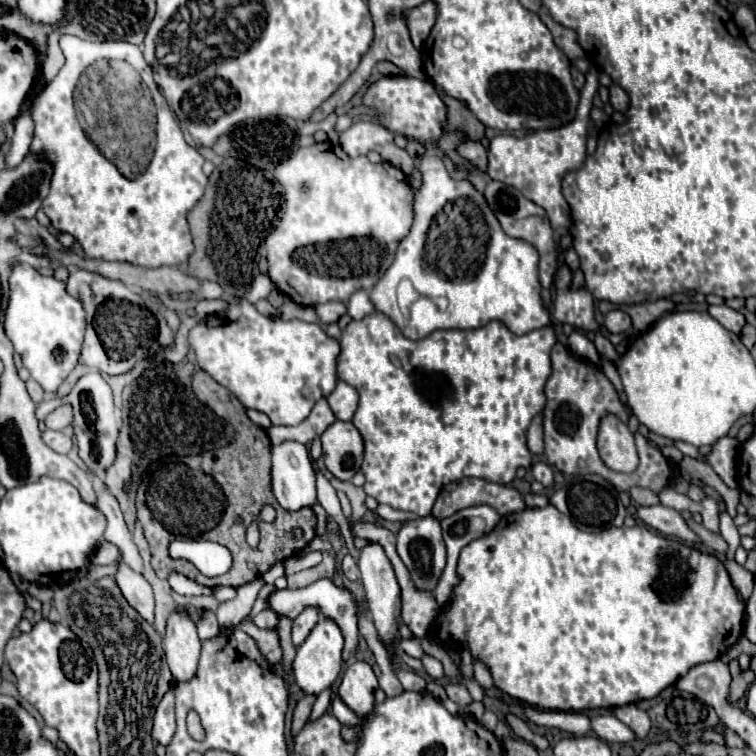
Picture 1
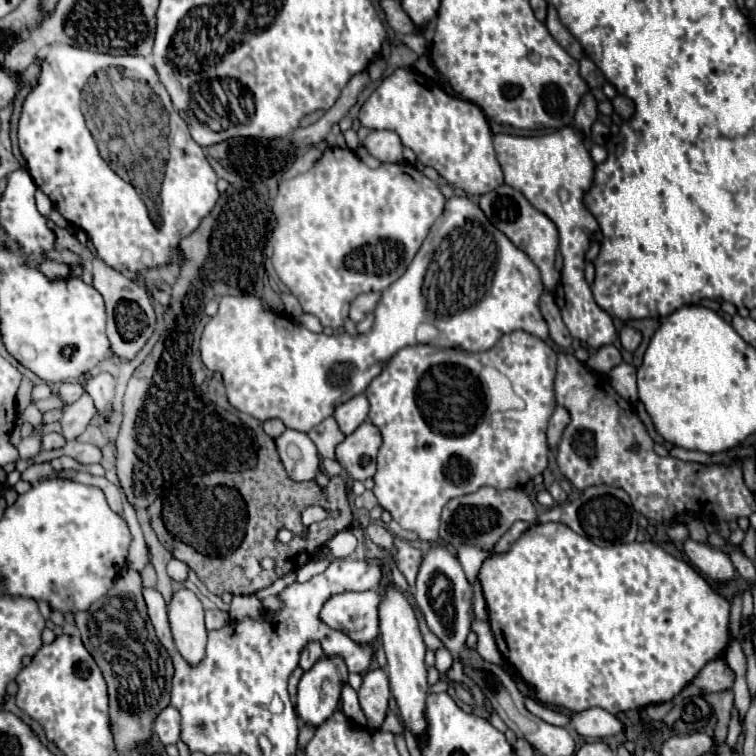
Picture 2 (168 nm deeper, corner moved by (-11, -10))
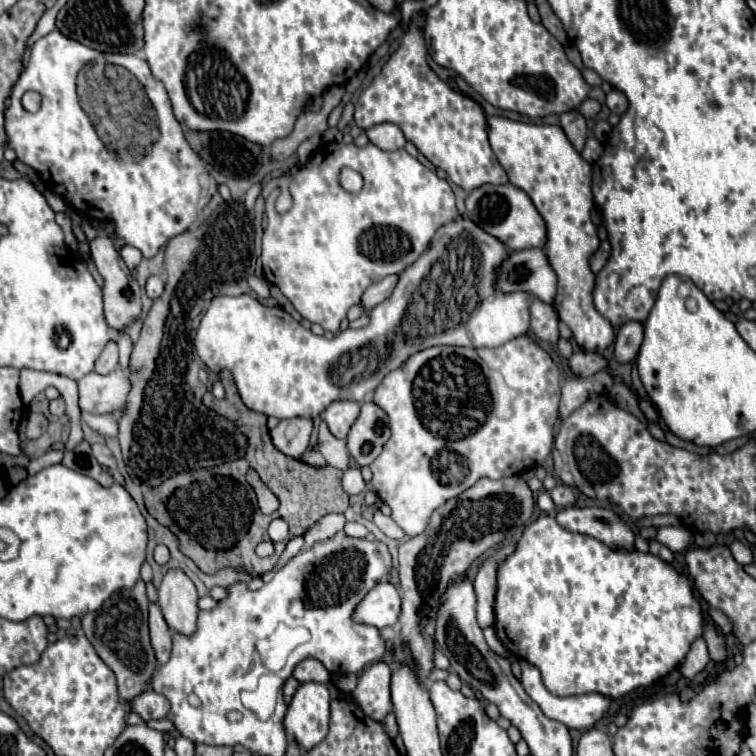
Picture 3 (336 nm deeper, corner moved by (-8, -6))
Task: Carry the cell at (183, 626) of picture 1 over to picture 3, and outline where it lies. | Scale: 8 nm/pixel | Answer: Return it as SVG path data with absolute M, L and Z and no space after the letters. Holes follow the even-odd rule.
M168 570L158 588L158 604L168 626L178 634L194 634L198 618L198 594L182 570Z

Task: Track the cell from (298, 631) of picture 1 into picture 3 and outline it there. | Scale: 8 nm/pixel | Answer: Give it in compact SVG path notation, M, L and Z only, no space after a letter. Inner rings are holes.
M306 658L304 662L300 662L294 670L294 678L298 682L308 682L308 680L314 680L314 682L330 682L330 674L328 670L322 666L320 660L316 658Z

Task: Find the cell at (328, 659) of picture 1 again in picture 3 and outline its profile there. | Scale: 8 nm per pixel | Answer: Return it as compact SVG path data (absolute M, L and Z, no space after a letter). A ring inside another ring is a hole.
M302 682L288 706L284 726L290 736L306 750L328 734L330 690L320 682Z

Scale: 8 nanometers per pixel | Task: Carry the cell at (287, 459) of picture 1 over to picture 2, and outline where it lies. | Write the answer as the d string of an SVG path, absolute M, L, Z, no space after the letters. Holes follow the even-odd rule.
M287 428L279 438L275 438L275 444L291 478L297 482L315 480L315 474L319 472L319 454L305 432Z

